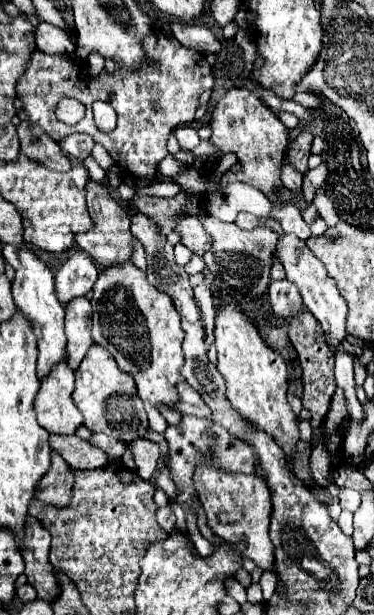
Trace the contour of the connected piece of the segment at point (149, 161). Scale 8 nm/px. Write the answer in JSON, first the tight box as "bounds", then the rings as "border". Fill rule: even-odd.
{"bounds":[17,28,215,184],"border":[[[153,28],[145,36],[145,66],[141,66],[139,72],[117,66],[111,74],[103,70],[99,76],[91,76],[85,70],[87,66],[83,60],[61,54],[45,54],[41,50],[35,50],[29,60],[31,62],[25,68],[25,74],[21,74],[21,82],[17,82],[17,98],[23,102],[23,110],[27,112],[29,120],[37,122],[55,142],[61,142],[61,138],[75,132],[89,134],[93,140],[105,146],[111,158],[117,158],[117,166],[123,172],[127,170],[145,184],[153,182],[157,176],[157,164],[167,156],[169,134],[179,124],[195,120],[199,94],[207,88],[213,88],[215,82],[215,74],[209,68],[205,56],[183,46],[177,38],[169,36],[161,28]],[[149,60],[157,60],[161,66],[155,68],[149,64]],[[61,96],[73,96],[87,106],[85,118],[79,124],[67,126],[55,118],[55,106]],[[99,98],[107,100],[117,110],[117,128],[109,134],[99,132],[93,122],[91,104]],[[151,98],[159,102],[159,110],[151,108]]]}

